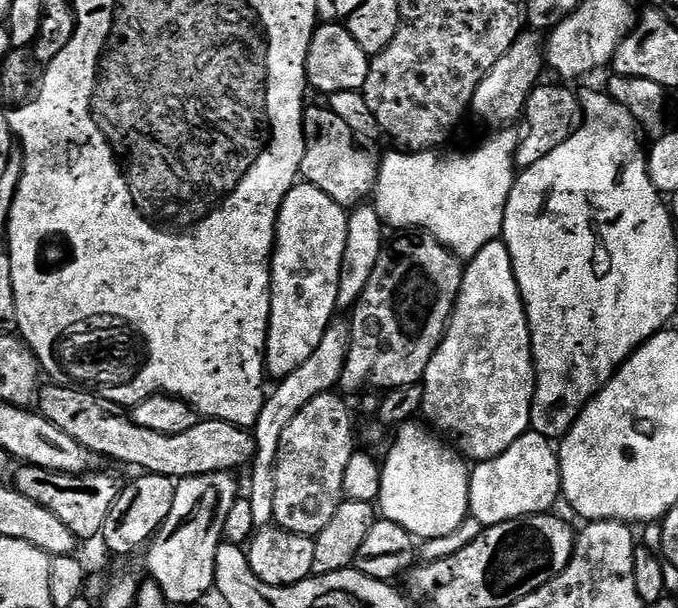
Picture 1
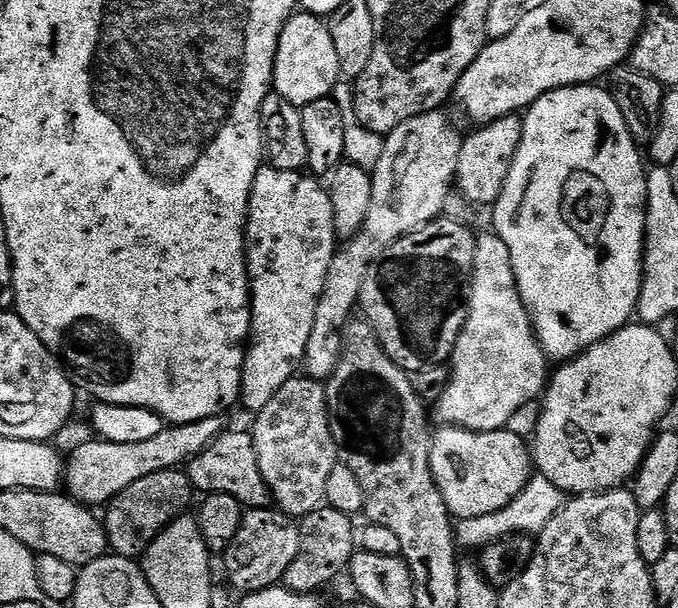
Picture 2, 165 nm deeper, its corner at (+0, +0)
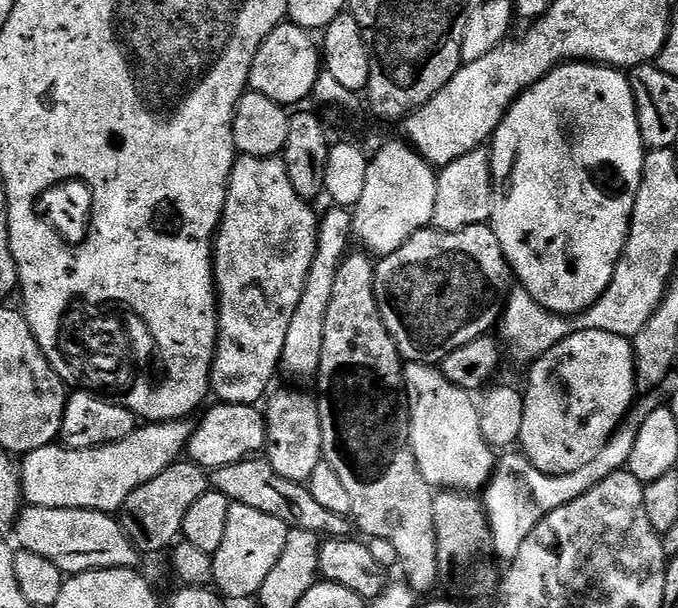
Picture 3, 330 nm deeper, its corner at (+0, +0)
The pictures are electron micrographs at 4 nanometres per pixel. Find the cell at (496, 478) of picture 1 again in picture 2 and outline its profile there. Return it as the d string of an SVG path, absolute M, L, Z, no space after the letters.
M440 426L437 429L430 450L432 477L448 511L457 521L502 510L518 498L520 491L532 479L534 457L525 437L507 430L471 432L455 426Z

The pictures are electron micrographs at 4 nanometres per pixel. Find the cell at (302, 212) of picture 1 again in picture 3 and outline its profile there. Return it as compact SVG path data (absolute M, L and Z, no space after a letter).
M240 156L233 165L228 179L226 206L212 245L218 334L210 369L210 392L219 403L259 405L269 395L272 379L281 371L280 359L290 318L300 302L315 256L319 223L318 212L312 207L309 201L302 199L298 190L294 190L280 156Z

